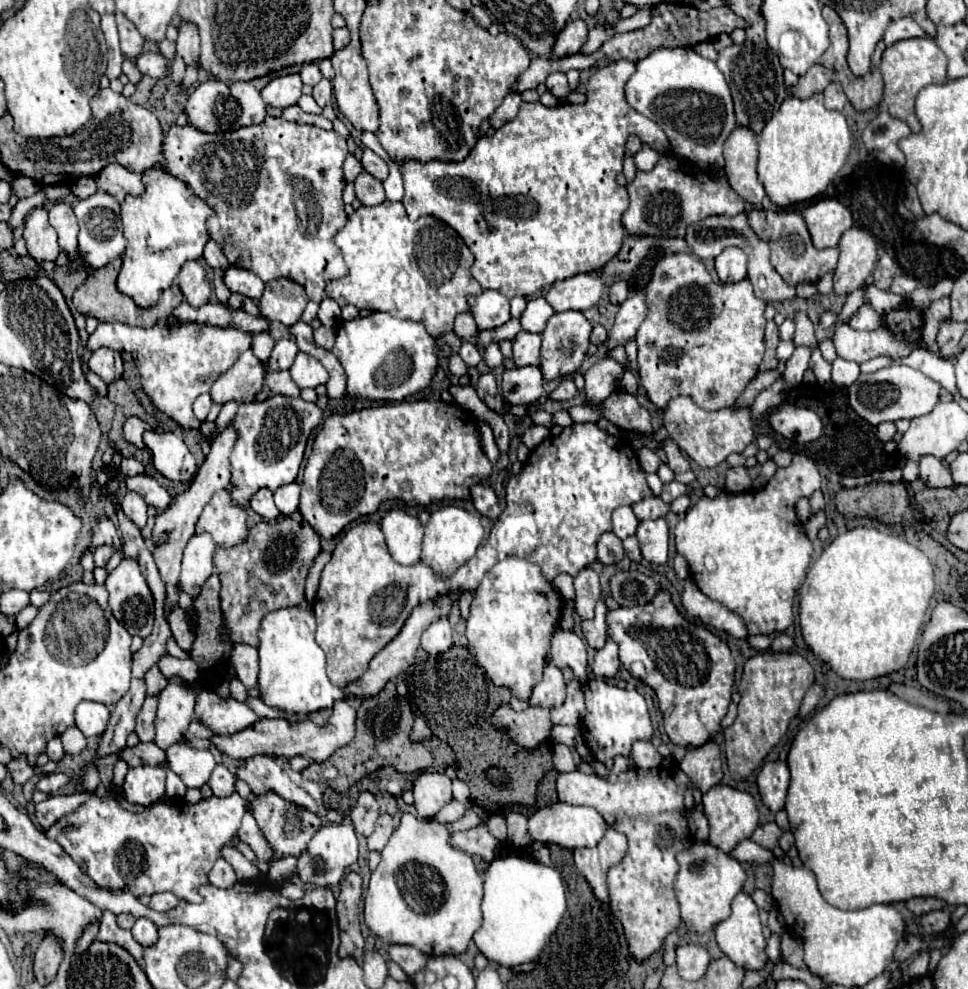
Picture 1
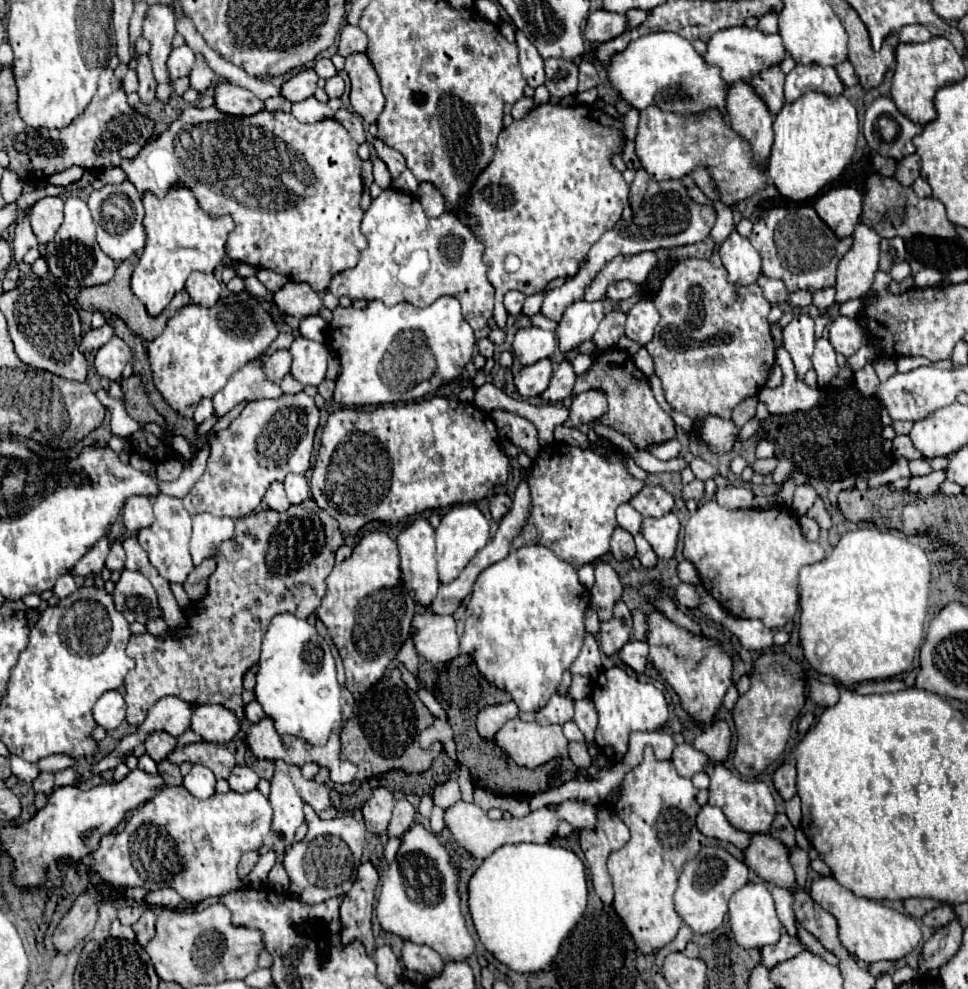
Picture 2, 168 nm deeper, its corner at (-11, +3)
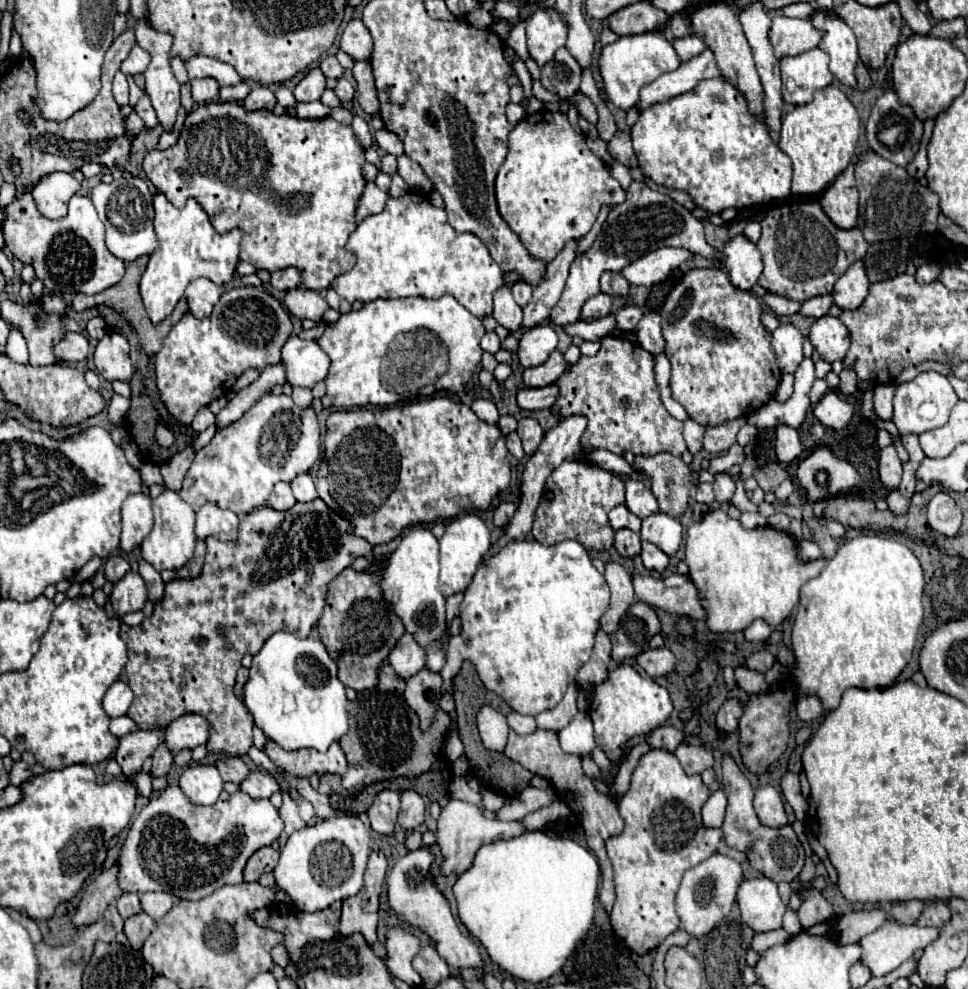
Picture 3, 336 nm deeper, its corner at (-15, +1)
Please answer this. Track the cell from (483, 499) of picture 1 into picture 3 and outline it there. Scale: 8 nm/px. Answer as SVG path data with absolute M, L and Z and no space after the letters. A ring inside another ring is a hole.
M501 503L497 509L495 509L495 517L493 517L493 523L495 523L495 527L505 527L509 521L511 521L511 517L515 515L515 503Z

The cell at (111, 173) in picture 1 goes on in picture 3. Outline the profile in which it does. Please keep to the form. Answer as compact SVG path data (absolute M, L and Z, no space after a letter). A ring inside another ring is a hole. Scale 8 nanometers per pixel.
M203 103L195 107L179 133L177 145L167 151L153 149L145 155L143 169L151 183L175 207L183 207L193 197L209 215L217 233L231 229L243 231L241 259L253 263L257 269L279 271L285 267L299 267L303 273L303 287L327 289L331 281L353 269L357 257L345 249L349 235L355 231L355 209L363 193L365 179L361 167L365 151L351 127L325 119L299 119L291 115L273 115L271 111L245 111L241 103ZM265 161L265 173L257 171L257 163Z

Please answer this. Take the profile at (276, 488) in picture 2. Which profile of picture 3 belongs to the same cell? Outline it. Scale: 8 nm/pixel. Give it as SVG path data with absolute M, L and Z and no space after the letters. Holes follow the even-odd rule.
M277 483L273 493L267 499L267 505L277 511L289 511L295 503L297 503L297 499L293 497L289 483Z

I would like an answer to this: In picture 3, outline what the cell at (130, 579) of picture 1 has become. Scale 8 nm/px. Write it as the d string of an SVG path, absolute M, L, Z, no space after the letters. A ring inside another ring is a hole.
M127 573L121 581L113 585L111 593L111 605L117 617L123 617L131 611L141 611L143 603L147 601L147 587L139 573Z

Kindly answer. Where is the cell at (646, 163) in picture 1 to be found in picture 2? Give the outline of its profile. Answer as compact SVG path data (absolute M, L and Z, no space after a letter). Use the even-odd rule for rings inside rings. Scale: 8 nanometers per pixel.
M647 107L639 117L635 151L641 165L655 181L681 179L689 175L695 165L705 165L727 205L735 205L767 185L767 173L751 165L749 143L729 127L727 119L723 119L717 109L711 109L707 115L681 117L661 111L659 107Z

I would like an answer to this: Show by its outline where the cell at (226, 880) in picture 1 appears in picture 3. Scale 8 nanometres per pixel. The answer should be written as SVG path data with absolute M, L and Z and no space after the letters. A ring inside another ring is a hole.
M263 847L259 851L255 851L243 871L243 879L245 881L257 881L263 873L271 873L275 869L279 861L279 851L275 851L273 847Z

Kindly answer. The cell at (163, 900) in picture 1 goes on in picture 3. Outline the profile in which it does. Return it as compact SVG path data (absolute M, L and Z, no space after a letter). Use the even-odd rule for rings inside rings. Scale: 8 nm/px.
M141 893L141 905L143 905L143 911L153 917L155 921L163 919L173 905L177 905L179 899L177 897L171 897L169 893Z

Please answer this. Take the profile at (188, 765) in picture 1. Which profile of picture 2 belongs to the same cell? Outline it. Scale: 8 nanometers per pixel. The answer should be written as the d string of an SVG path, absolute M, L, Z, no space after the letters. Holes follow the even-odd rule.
M193 765L189 775L183 779L183 787L195 797L207 799L215 793L215 775L205 765Z

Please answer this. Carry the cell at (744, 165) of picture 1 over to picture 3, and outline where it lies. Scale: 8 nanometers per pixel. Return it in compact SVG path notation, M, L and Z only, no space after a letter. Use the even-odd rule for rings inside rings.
M711 1L705 7L695 7L689 13L689 21L691 21L693 33L697 33L703 39L705 47L715 53L715 61L717 61L723 77L727 77L733 87L737 87L741 93L745 93L751 113L755 113L763 121L765 119L763 117L763 87L761 87L761 81L759 81L759 75L755 69L755 61L751 57L751 47L747 45L745 33L739 25L735 11L729 9L721 1Z

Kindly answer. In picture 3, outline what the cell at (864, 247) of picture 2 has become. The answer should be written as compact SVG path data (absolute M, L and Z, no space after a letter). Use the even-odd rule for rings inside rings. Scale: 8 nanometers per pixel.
M855 261L849 271L837 279L831 297L839 309L857 309L867 297L867 291L869 279L865 275L865 267L861 261Z

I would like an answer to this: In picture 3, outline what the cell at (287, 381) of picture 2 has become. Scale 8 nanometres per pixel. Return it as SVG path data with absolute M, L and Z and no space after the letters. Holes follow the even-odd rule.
M293 387L293 401L295 401L295 405L299 405L301 409L307 409L307 407L311 407L311 401L313 401L311 389Z

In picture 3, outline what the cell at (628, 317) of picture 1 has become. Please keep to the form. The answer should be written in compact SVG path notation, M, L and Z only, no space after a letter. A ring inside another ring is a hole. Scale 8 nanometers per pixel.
M647 313L637 325L637 341L643 349L647 349L653 355L659 355L665 351L665 339L661 333L661 317L659 313Z

